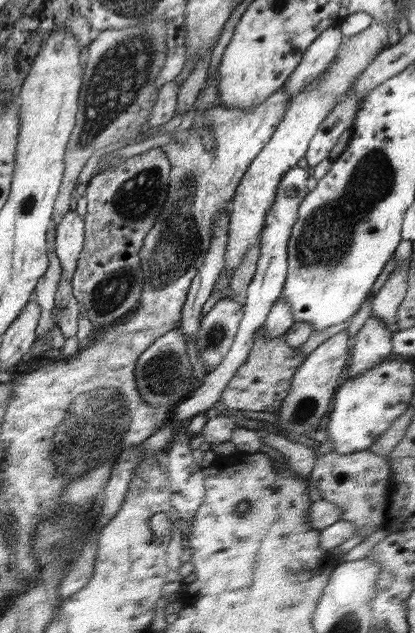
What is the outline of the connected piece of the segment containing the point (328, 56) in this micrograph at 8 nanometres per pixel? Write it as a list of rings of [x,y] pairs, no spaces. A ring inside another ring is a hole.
[[[338,24],[325,29],[316,38],[316,41],[304,53],[303,60],[297,65],[295,72],[286,82],[285,88],[288,97],[301,92],[311,81],[316,81],[325,70],[328,70],[328,66],[340,52],[342,40],[343,31]]]

